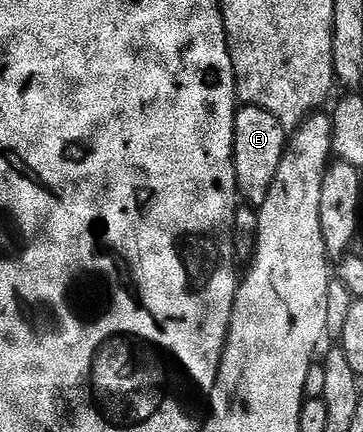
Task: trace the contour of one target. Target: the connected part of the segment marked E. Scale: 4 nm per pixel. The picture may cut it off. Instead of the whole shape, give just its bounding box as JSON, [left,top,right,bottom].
[234,105,288,207]

